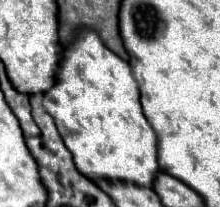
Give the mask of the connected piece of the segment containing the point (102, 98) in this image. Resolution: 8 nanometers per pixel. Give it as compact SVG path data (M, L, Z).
M83 30L79 34L79 40L71 44L71 48L63 50L63 60L57 68L57 82L55 86L43 94L43 104L47 112L55 118L55 124L59 128L59 134L73 154L73 162L77 170L93 180L93 182L131 182L137 186L153 188L155 176L161 172L157 164L157 134L147 122L141 102L139 102L139 90L137 82L131 74L129 64L115 56L101 40L95 36L95 32Z

